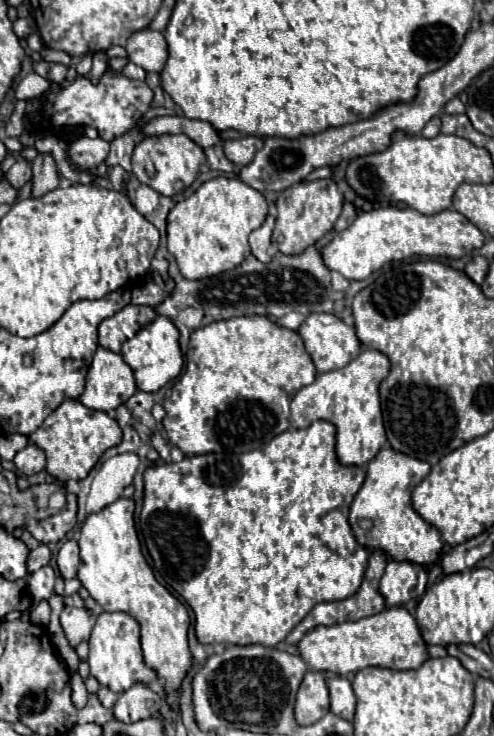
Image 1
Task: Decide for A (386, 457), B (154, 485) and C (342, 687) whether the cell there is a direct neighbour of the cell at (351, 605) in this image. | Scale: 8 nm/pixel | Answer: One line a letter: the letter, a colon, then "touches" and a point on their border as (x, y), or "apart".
A: touches (381, 552)
B: touches (330, 600)
C: apart

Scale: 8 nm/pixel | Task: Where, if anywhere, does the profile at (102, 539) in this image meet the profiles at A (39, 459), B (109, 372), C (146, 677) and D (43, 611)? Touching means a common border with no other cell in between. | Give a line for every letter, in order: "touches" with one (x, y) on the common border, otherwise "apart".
A: apart
B: apart
C: touches (139, 634)
D: apart

